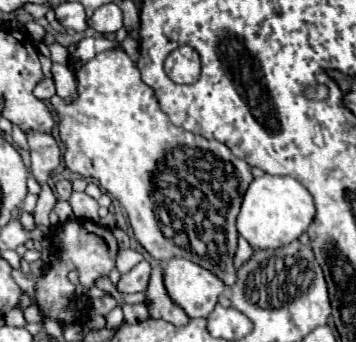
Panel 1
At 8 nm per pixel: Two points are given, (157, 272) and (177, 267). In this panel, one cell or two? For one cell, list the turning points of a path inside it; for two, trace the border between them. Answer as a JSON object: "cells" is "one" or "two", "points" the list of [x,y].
{"cells":"two","points":[[162,264],[166,290],[170,298],[180,308],[184,309],[189,318]]}

